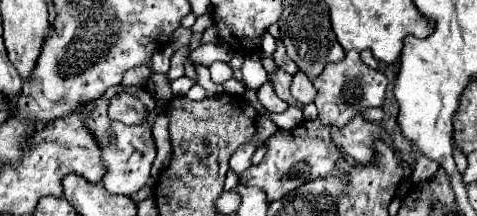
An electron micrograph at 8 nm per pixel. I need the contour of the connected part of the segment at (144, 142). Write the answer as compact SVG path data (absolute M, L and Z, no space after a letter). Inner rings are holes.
M118 84L114 88L108 88L106 94L102 94L98 100L90 102L90 106L86 108L86 112L90 116L84 122L90 128L90 132L94 134L94 138L98 140L98 146L102 150L102 160L104 160L104 168L106 168L106 174L104 174L102 182L104 182L104 188L110 194L132 196L134 192L138 192L148 182L152 162L154 162L154 156L156 156L156 146L154 146L154 140L152 140L152 134L150 134L152 126L148 122L148 114L154 112L154 108L156 108L156 100L152 98L152 94L146 88L134 88L134 86L122 86L122 84ZM118 92L130 92L132 96L136 96L144 104L146 116L142 120L142 124L126 126L122 122L112 122L108 118L108 100L112 96L116 96Z

